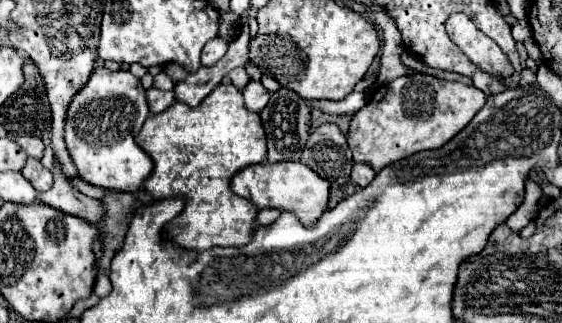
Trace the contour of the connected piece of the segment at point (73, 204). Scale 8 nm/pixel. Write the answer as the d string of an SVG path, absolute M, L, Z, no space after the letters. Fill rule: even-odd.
M57 159L53 161L53 187L49 191L39 193L37 199L57 211L81 217L93 225L97 223L97 215L101 215L101 207L97 207L97 199L91 199L91 197L79 193L69 183L69 179L65 179Z

